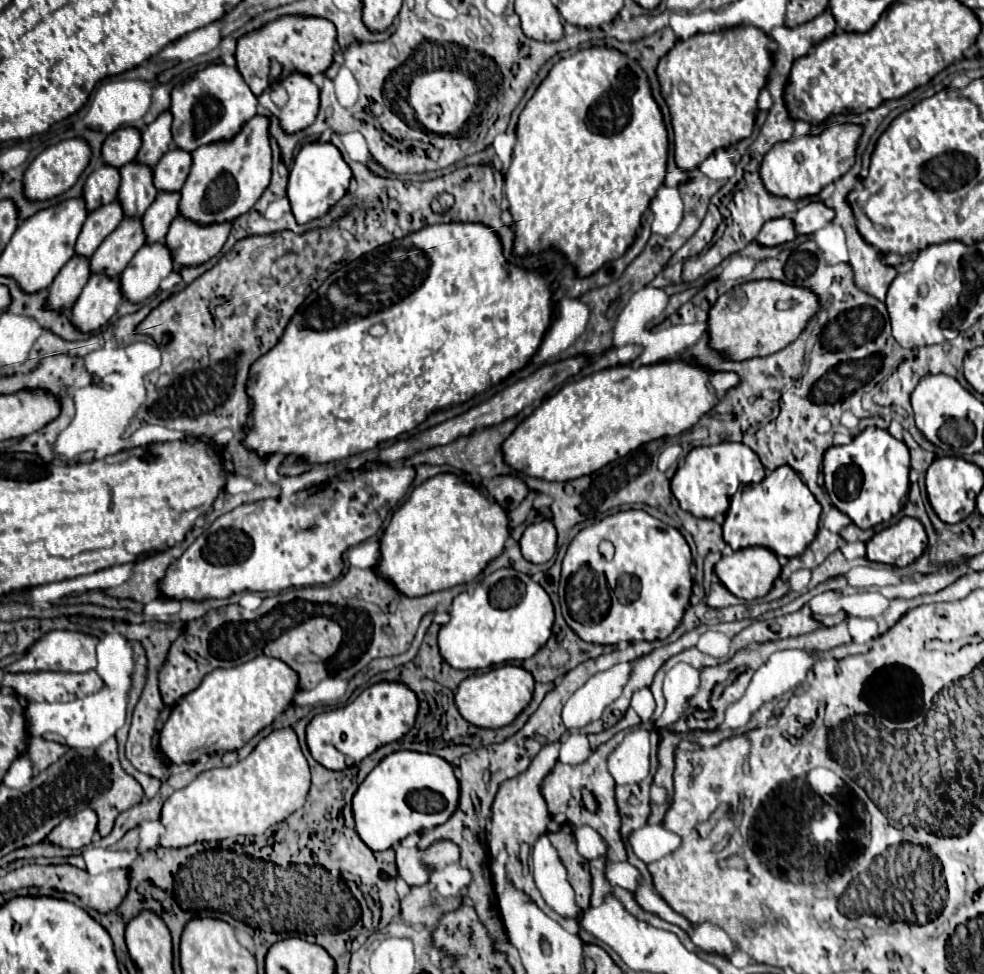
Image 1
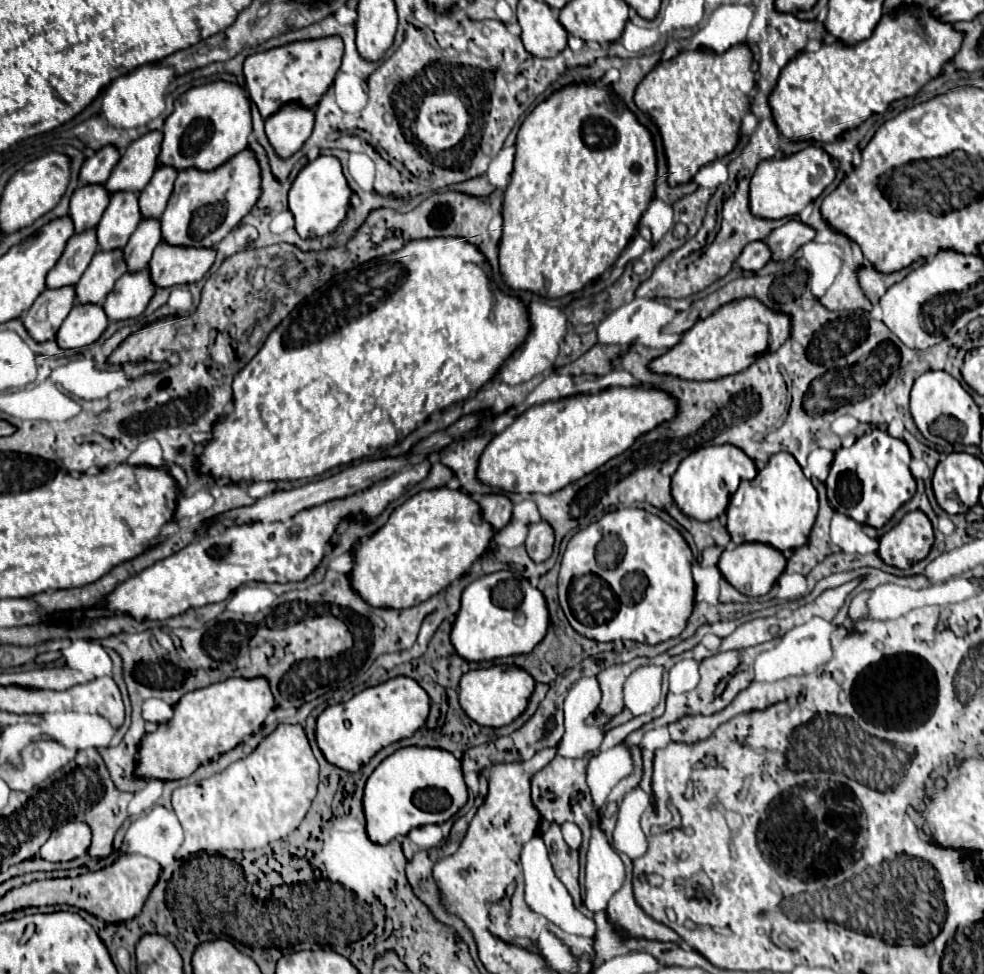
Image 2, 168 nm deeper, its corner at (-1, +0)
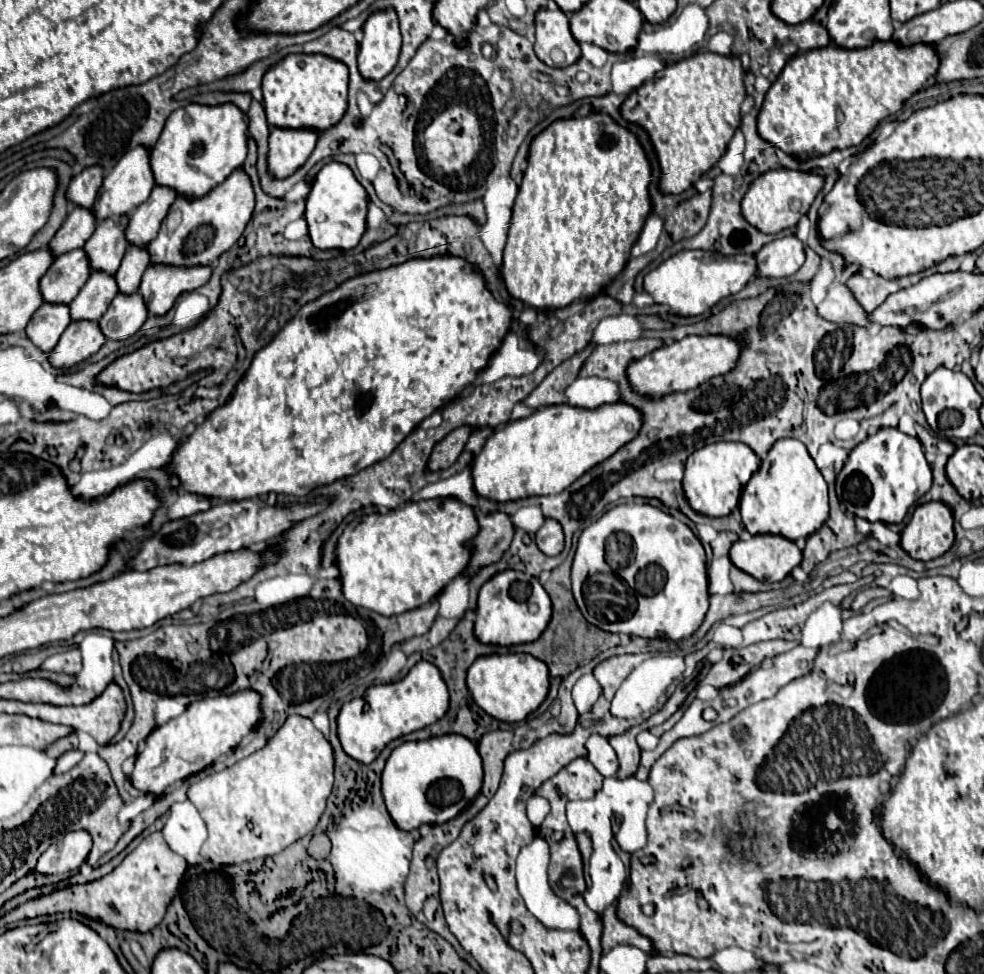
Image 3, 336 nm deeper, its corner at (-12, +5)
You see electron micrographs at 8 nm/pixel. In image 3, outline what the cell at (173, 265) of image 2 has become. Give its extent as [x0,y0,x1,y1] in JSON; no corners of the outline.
[140,263,212,315]

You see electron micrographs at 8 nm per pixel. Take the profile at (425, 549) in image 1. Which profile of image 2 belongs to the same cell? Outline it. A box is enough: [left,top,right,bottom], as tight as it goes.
[349,488,495,608]

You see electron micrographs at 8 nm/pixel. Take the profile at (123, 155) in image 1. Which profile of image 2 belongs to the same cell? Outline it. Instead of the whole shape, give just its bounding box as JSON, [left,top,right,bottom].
[79,146,121,186]

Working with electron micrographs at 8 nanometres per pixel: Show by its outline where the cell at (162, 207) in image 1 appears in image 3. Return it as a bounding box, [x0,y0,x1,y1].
[116,245,150,293]

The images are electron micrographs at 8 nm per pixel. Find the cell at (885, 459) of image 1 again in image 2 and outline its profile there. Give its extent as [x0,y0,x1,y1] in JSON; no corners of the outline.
[825,430,915,528]

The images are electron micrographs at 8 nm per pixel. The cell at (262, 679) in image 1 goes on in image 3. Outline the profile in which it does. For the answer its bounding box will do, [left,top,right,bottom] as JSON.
[130,689,262,793]

